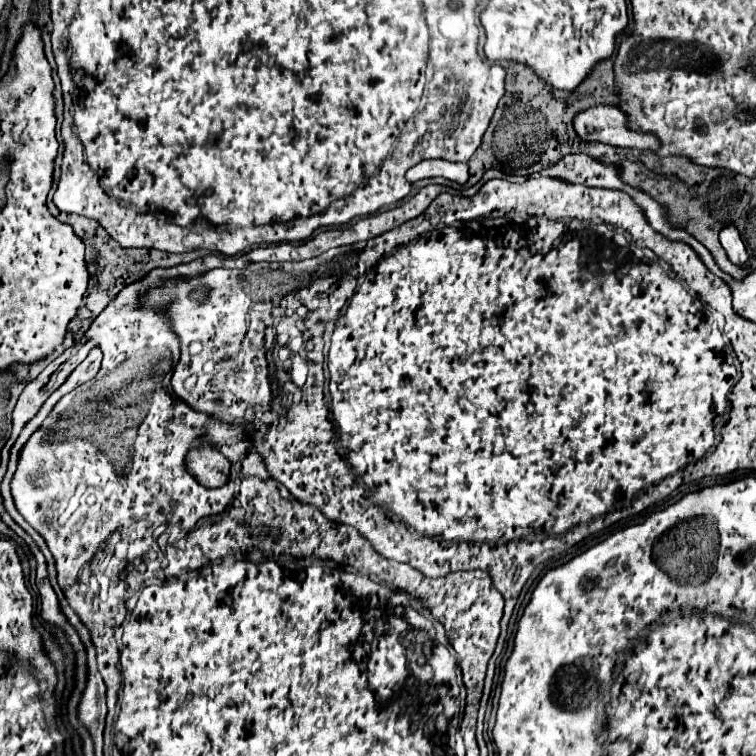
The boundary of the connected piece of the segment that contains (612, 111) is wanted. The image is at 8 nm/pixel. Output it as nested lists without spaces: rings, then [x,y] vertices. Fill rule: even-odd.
[[[592,106],[574,116],[574,130],[584,142],[602,142],[620,148],[656,150],[658,140],[652,134],[628,128],[628,116],[616,106]]]

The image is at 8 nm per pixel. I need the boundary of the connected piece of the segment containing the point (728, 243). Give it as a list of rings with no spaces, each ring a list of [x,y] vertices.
[[[726,226],[720,232],[720,244],[726,250],[726,254],[728,254],[728,258],[730,258],[732,264],[742,266],[742,268],[746,266],[748,252],[746,252],[744,242],[742,242],[742,238],[740,238],[740,234],[738,234],[738,230],[734,226]]]

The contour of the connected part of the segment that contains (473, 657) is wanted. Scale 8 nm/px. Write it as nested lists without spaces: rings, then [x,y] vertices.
[[[398,563],[398,569],[392,569],[389,577],[392,585],[398,589],[401,589],[402,584],[406,584],[406,579],[423,580],[420,587],[414,591],[414,596],[417,600],[422,600],[423,607],[428,608],[432,616],[446,628],[446,638],[457,652],[457,665],[462,670],[464,687],[467,690],[482,691],[488,658],[493,655],[496,648],[504,610],[504,598],[494,588],[490,574],[482,570],[466,570],[450,572],[446,575],[446,580],[444,577],[433,579],[424,577],[408,564]]]

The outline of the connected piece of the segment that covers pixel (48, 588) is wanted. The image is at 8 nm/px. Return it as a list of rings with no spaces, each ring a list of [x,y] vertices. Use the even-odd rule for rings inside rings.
[[[48,578],[38,582],[38,592],[40,592],[40,598],[42,598],[42,618],[56,624],[56,626],[64,626],[64,630],[70,630],[70,624],[60,610],[60,600],[58,600]]]

